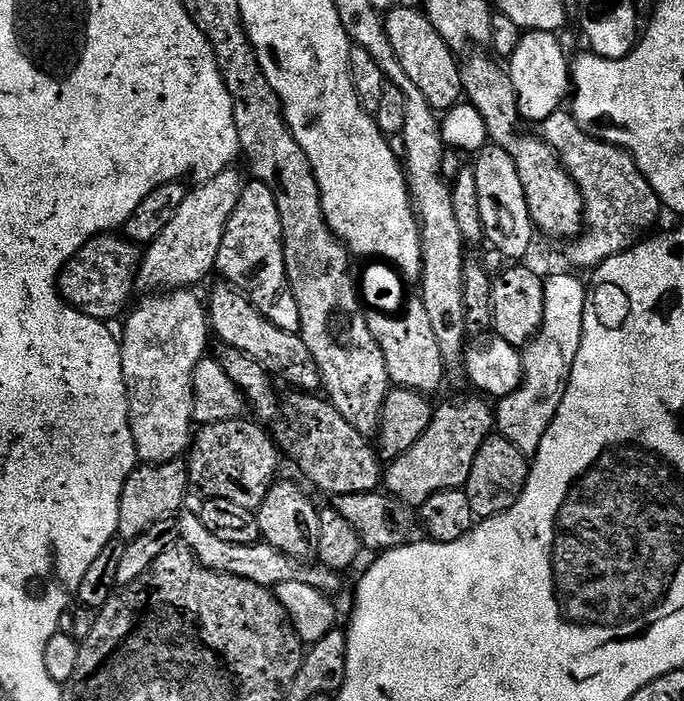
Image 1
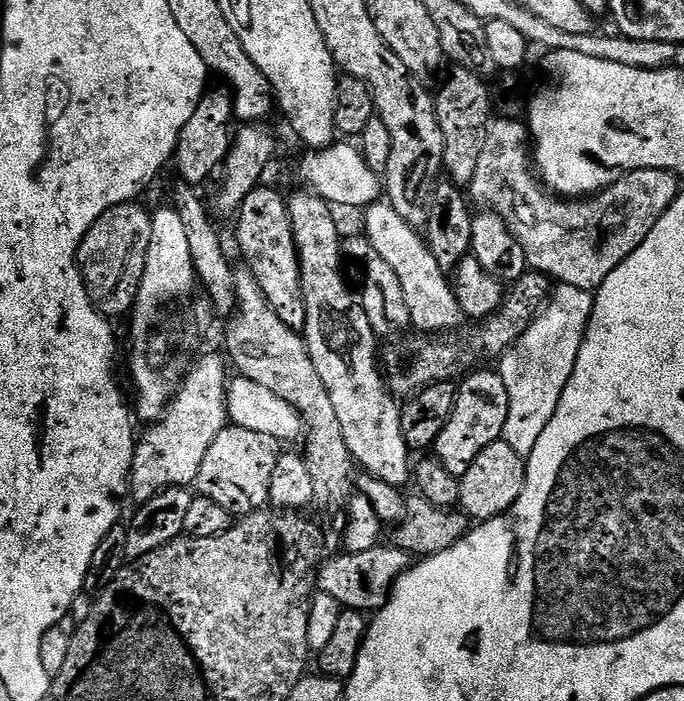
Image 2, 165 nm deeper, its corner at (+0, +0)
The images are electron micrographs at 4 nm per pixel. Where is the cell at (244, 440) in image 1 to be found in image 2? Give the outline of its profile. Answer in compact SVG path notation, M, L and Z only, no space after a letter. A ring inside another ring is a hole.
M235 426L226 427L222 434L218 434L218 438L214 438L210 450L206 452L202 470L198 470L195 491L218 502L218 506L226 506L226 510L237 517L261 511L269 503L271 479L281 453L281 441L270 438L270 434L258 434L258 430Z

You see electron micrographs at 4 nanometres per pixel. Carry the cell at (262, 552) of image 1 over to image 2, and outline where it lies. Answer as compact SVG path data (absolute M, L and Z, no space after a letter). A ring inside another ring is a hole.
M381 544L368 551L342 552L336 558L327 557L317 569L317 589L330 594L344 608L356 609L365 614L383 608L399 576L412 564L411 553L402 551L394 544Z

